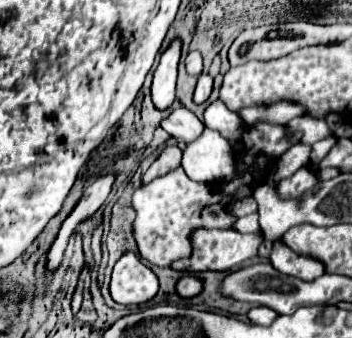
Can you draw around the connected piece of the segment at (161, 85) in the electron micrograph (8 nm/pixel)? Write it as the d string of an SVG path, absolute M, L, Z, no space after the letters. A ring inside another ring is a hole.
M173 38L173 42L161 54L159 66L153 76L153 104L159 110L165 110L175 100L175 82L177 82L177 64L181 58L181 40Z

